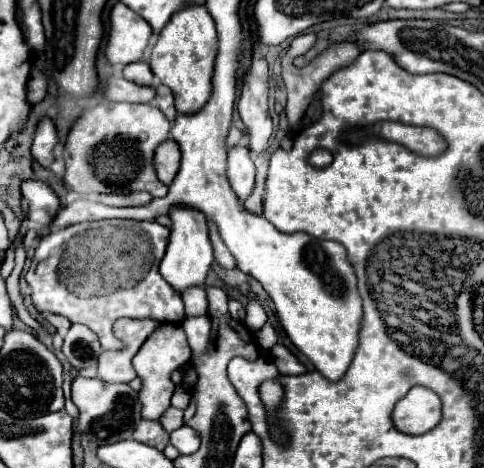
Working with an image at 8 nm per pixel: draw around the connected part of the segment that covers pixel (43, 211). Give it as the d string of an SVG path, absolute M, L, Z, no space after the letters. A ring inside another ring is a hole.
M31 179L23 183L21 191L23 197L29 201L29 219L43 227L49 227L59 211L57 195L45 183Z

